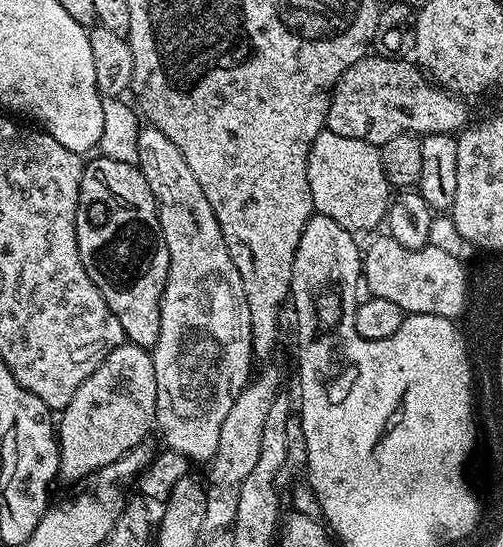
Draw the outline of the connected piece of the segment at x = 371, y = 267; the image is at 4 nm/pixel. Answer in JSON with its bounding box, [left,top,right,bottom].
[364,236,470,320]

